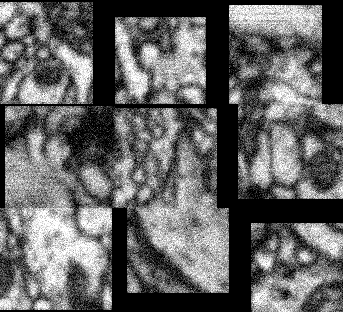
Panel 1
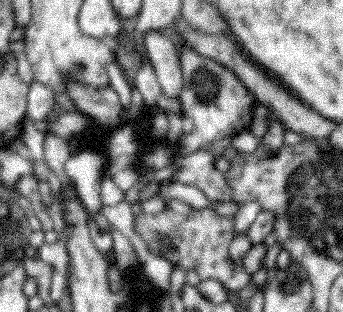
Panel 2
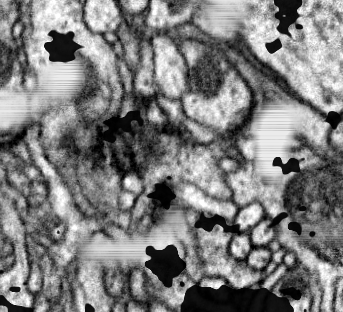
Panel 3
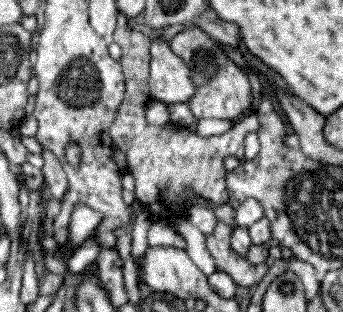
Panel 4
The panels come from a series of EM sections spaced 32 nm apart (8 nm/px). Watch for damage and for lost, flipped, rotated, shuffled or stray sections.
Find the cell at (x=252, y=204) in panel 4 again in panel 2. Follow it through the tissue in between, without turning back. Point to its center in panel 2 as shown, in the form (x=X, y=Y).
(x=245, y=218)

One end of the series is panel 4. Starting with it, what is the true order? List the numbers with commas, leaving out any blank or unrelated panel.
4, 3, 1, 2

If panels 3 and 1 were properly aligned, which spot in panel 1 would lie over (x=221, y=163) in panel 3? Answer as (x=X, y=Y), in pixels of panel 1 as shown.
(x=315, y=65)

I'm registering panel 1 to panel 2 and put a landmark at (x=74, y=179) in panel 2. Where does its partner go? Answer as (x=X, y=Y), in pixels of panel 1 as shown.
(x=78, y=176)

